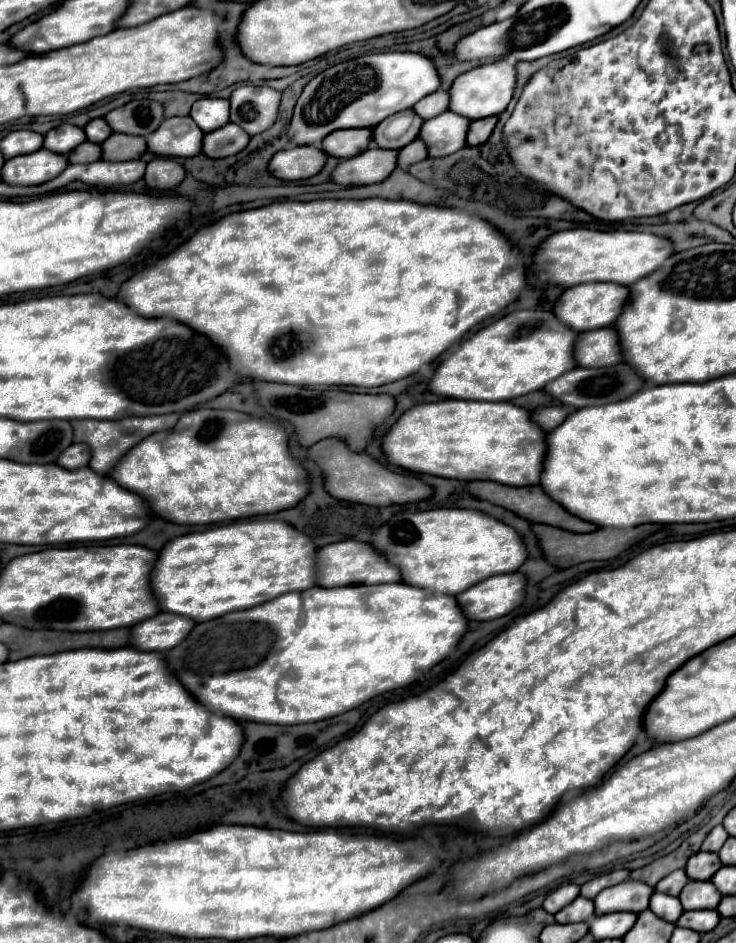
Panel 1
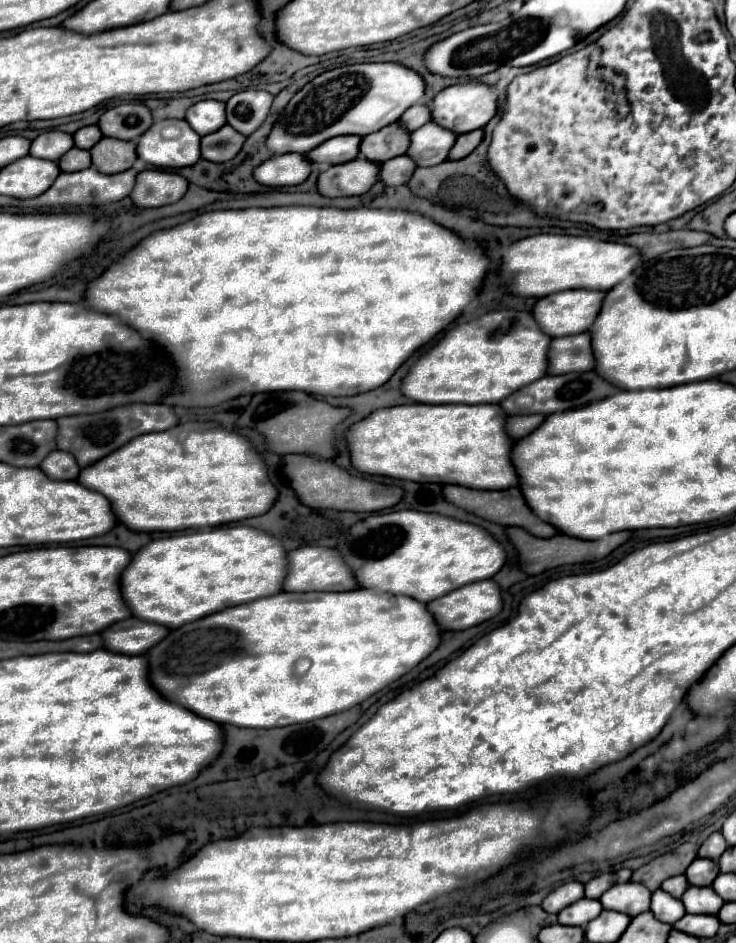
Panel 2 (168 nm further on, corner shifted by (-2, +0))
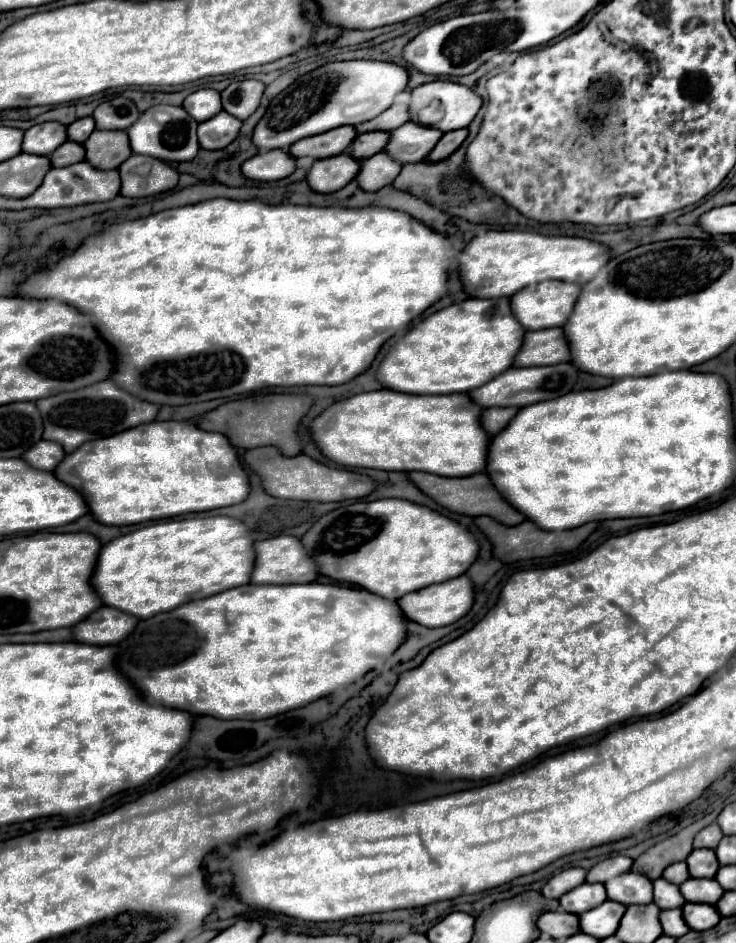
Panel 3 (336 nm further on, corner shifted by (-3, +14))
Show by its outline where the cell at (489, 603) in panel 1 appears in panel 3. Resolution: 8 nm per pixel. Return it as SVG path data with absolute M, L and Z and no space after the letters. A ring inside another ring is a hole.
M461 574L453 580L441 582L441 584L433 584L429 588L421 588L417 592L411 592L403 598L399 598L399 604L405 612L405 616L421 626L427 628L439 628L439 626L447 626L457 622L459 618L463 618L475 604L475 584L467 574Z

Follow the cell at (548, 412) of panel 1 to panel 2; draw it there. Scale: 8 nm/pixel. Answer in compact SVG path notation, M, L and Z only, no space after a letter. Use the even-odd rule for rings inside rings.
M540 414L536 416L508 416L506 420L506 430L510 430L510 438L520 440L528 436L544 418Z

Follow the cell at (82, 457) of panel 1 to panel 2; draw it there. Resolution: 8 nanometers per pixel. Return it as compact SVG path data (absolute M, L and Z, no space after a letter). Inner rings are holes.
M60 450L50 452L38 468L52 480L76 480L80 474L80 466L76 464L74 456Z

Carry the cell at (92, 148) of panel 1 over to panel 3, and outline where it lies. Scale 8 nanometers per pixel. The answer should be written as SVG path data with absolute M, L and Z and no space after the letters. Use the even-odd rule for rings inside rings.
M73 140L63 142L51 156L51 164L53 166L67 166L67 164L75 164L79 160L85 158L85 148L83 144L77 144Z

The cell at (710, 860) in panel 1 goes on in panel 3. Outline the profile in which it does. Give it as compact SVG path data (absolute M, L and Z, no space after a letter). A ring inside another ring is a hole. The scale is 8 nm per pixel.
M693 850L689 858L685 860L689 866L689 874L693 878L713 878L715 872L719 870L719 860L713 850Z

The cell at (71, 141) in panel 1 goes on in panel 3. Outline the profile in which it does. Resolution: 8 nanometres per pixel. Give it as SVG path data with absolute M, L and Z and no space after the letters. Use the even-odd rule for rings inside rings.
M43 122L35 124L25 132L23 152L51 156L67 140L67 126L61 122Z

